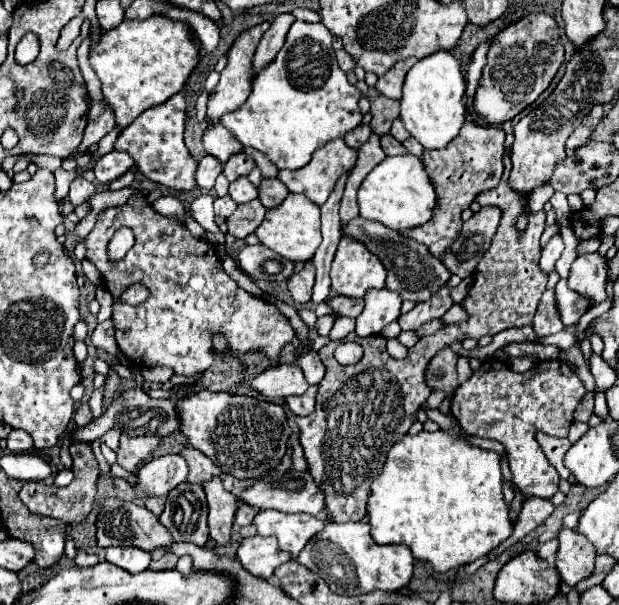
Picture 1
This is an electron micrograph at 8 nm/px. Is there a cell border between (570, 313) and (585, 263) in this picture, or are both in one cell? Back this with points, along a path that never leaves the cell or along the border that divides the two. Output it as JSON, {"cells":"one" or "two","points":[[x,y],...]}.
{"cells":"two","points":[[567,279],[568,286],[573,291],[576,291],[577,293],[580,293],[581,295],[584,295],[587,299],[589,299],[590,305]]}

